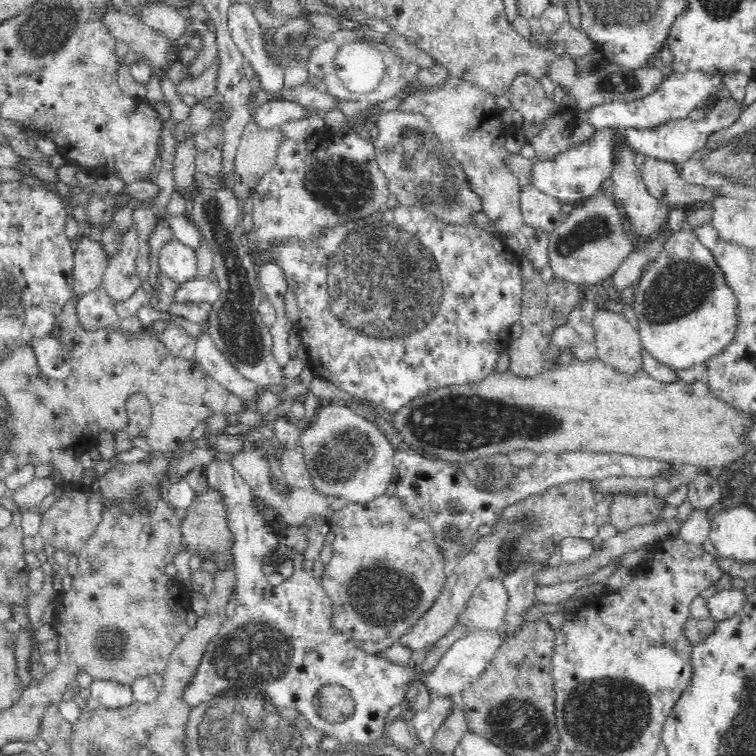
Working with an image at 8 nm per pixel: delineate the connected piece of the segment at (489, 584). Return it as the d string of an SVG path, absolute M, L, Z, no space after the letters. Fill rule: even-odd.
M502 576L488 577L474 588L458 621L471 630L502 631L503 619L510 604L510 593Z

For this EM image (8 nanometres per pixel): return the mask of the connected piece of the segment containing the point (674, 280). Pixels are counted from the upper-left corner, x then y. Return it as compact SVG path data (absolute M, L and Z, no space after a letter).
M686 229L670 236L656 260L648 264L631 304L638 320L642 349L658 357L674 371L706 363L710 358L722 354L736 339L741 313L740 301L726 280L726 274L712 251L703 246L694 233Z

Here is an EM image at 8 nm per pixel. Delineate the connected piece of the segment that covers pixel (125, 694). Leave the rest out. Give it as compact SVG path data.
M94 679L90 686L90 697L100 703L102 708L120 709L127 708L134 702L131 686Z

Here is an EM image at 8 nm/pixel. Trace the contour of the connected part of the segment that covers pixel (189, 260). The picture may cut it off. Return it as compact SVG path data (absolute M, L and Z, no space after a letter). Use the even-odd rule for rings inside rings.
M177 239L160 249L159 264L161 271L179 285L196 279L197 252Z

